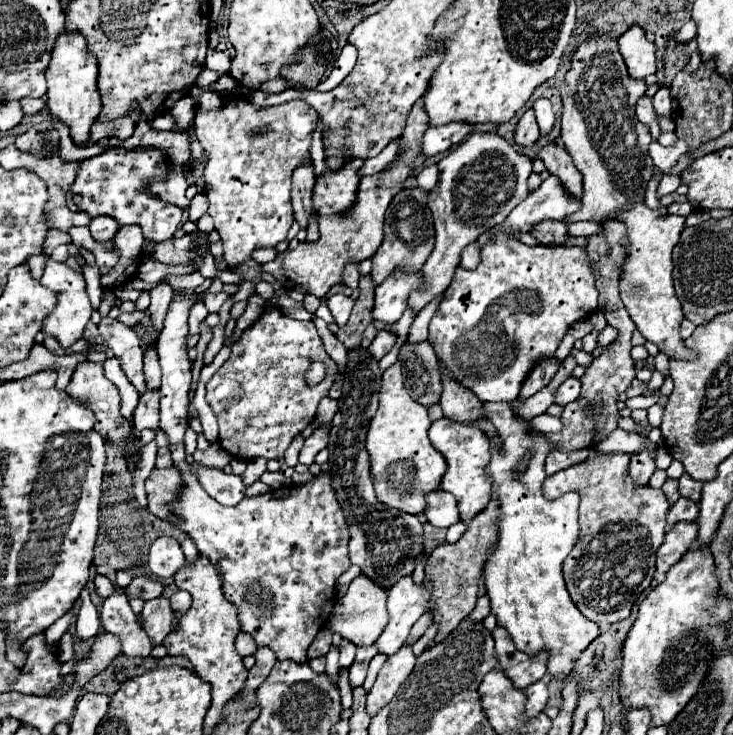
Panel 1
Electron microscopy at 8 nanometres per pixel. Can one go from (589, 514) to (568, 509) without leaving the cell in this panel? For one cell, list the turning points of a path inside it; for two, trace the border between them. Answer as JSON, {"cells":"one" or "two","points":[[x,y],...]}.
{"cells":"two","points":[[547,476],[543,482],[542,491],[550,501],[559,499],[562,495],[569,492],[579,495],[580,534],[579,541],[573,546],[571,551]]}

